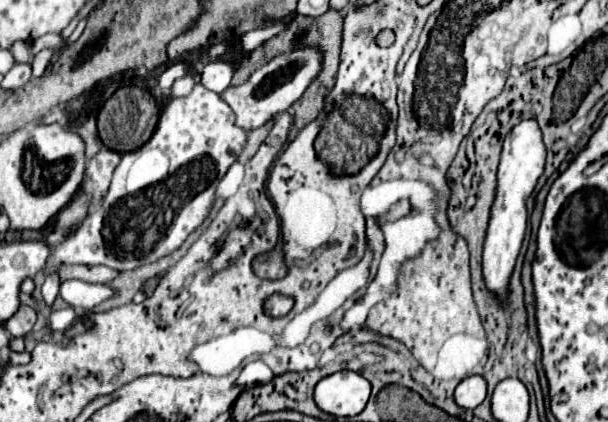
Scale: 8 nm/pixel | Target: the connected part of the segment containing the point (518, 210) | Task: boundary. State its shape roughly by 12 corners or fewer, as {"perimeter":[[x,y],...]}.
{"perimeter":[[537,120],[505,138],[483,244],[487,288],[507,304],[545,168]]}

